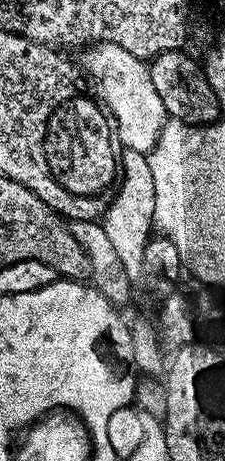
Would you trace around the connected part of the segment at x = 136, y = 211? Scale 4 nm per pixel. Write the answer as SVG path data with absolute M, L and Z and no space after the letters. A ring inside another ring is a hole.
M125 149L122 154L122 175L118 193L108 206L108 210L100 217L100 223L104 226L104 234L108 234L111 245L116 249L124 270L128 270L128 278L134 286L141 285L145 281L144 246L148 246L155 231L155 214L156 186L152 182L150 157L145 152Z

